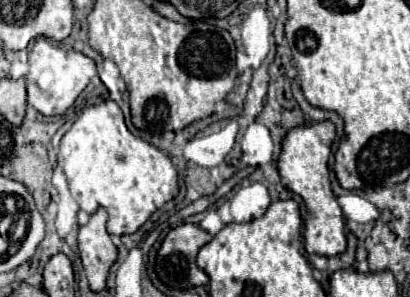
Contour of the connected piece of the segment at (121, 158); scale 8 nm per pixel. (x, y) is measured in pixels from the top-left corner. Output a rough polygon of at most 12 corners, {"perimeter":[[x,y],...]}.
{"perimeter":[[87,107],[57,163],[81,211],[135,233],[179,193],[177,169],[127,129]]}

